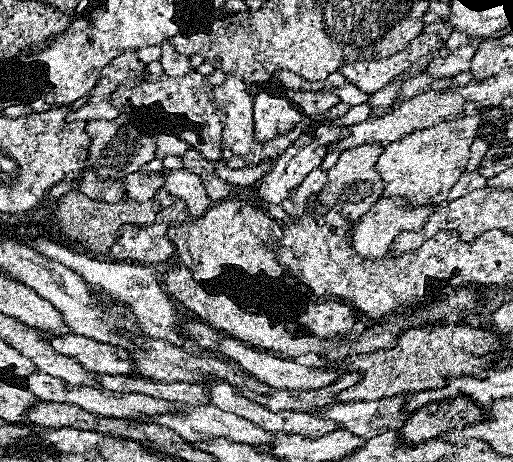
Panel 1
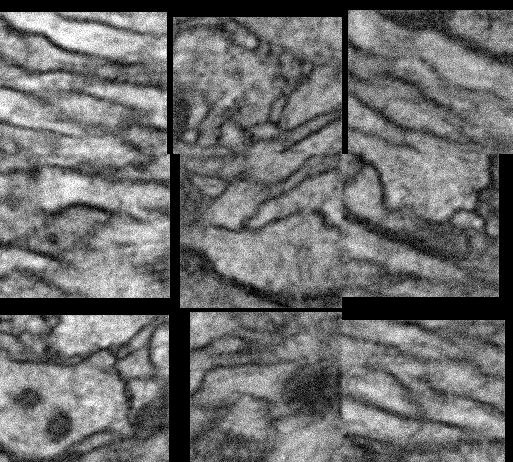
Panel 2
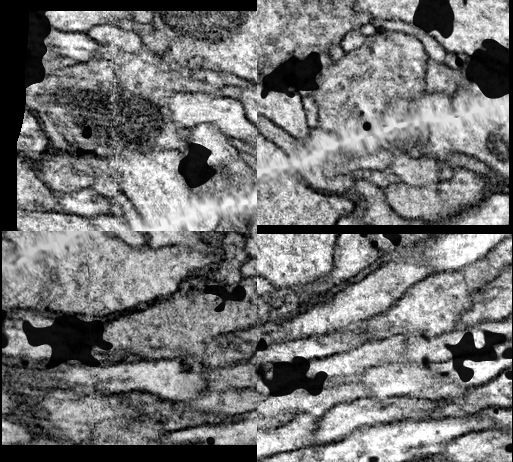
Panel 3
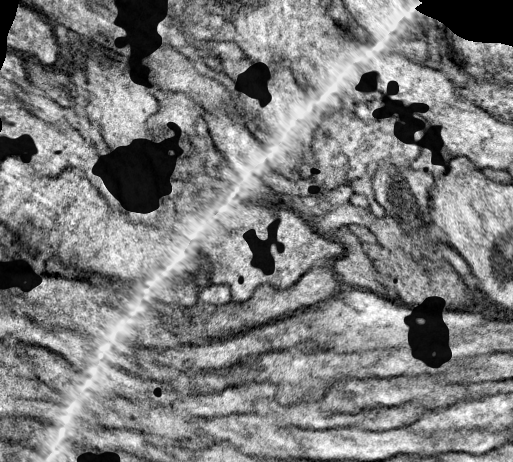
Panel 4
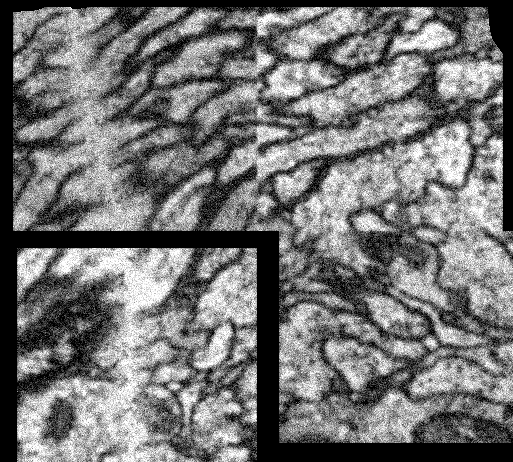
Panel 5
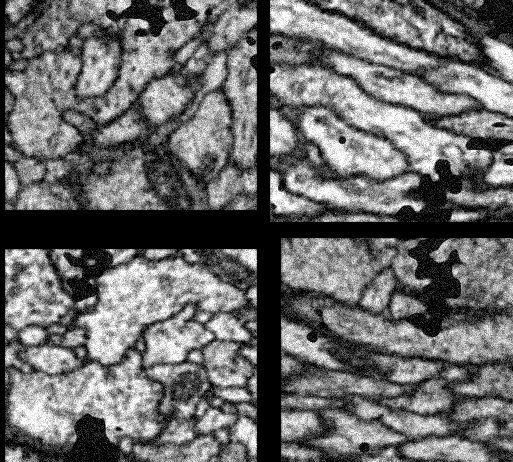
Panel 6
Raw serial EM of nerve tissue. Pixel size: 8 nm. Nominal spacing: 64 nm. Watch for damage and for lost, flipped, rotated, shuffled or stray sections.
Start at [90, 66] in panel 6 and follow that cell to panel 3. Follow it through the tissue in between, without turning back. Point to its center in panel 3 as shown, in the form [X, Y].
[277, 101]

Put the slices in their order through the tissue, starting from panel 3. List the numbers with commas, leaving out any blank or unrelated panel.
3, 2, 4, 1, 5, 6

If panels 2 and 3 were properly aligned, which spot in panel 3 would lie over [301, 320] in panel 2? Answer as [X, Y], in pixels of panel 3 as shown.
[136, 46]

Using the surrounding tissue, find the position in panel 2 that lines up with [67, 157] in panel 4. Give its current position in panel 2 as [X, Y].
[325, 199]

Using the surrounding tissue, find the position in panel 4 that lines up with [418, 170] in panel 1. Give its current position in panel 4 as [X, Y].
[120, 110]

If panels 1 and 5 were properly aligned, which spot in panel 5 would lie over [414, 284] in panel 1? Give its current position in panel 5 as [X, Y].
[372, 164]

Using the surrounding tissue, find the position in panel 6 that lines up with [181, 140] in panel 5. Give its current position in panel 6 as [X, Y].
[306, 391]

